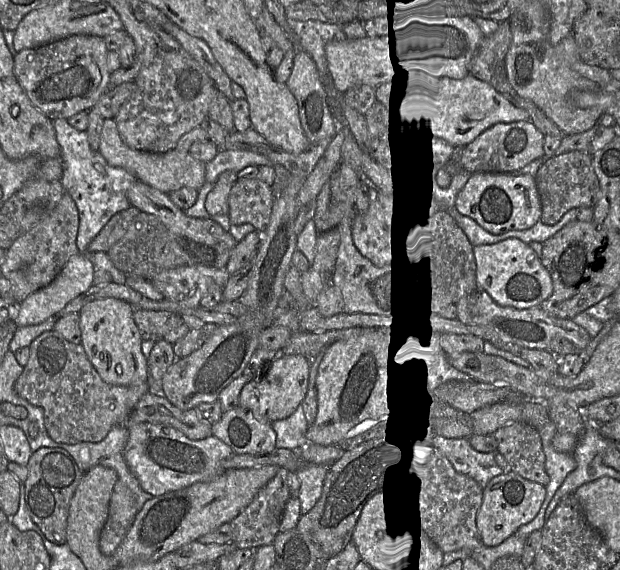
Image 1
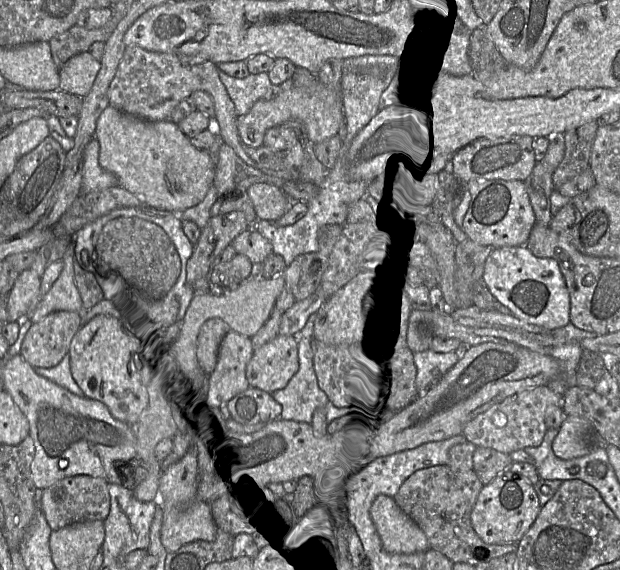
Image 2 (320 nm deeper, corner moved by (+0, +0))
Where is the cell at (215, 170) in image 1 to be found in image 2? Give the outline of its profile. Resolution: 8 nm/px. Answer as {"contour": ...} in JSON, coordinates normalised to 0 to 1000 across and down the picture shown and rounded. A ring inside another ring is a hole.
{"contour":[[[355,123],[353,135],[379,184],[382,204],[398,200],[415,177],[435,175],[445,163],[431,128],[382,139]]]}

